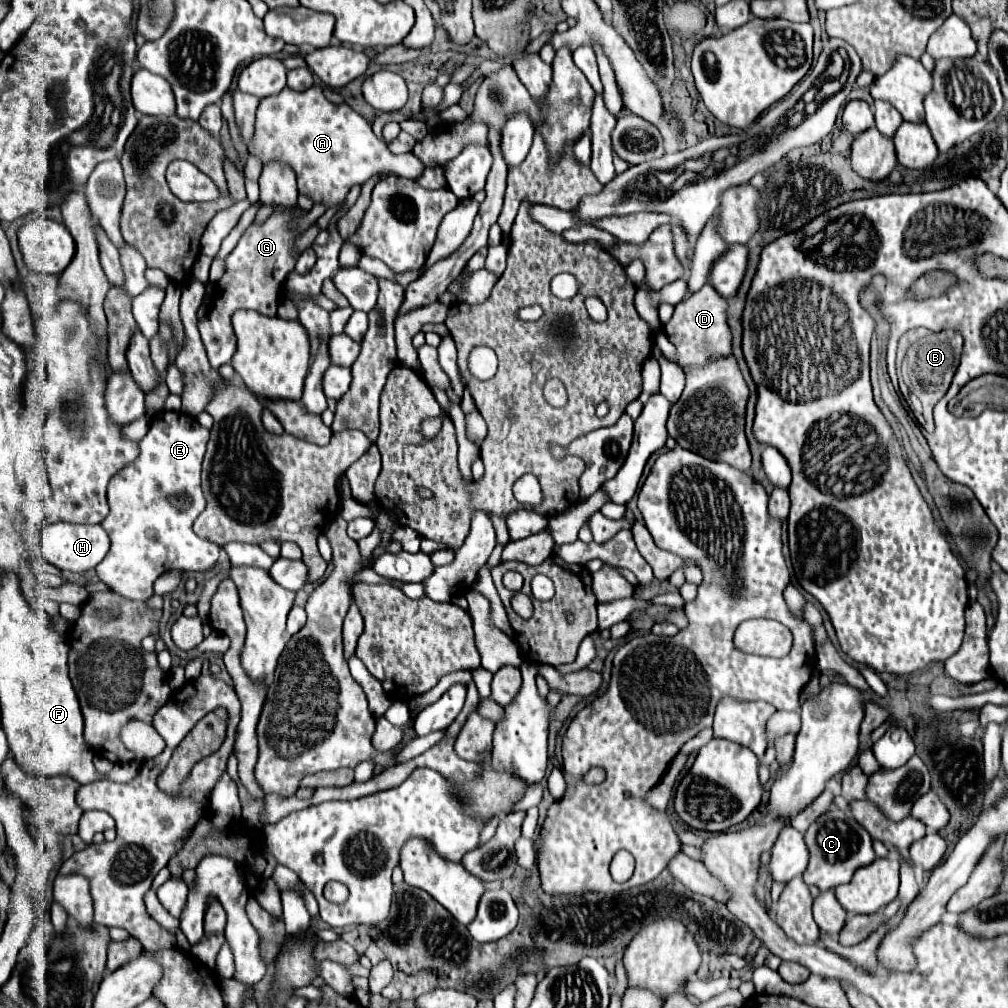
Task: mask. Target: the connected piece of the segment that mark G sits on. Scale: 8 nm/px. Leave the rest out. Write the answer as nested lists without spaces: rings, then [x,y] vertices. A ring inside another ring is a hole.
[[[279,209],[263,223],[253,221],[241,235],[233,253],[225,259],[225,273],[215,285],[213,303],[207,315],[197,323],[213,369],[219,369],[221,365],[229,363],[235,353],[235,333],[231,327],[231,315],[237,309],[253,309],[263,315],[275,317],[285,277],[295,269],[297,263],[295,241],[303,235],[303,231],[293,229],[295,221],[297,213],[293,213],[293,209]]]

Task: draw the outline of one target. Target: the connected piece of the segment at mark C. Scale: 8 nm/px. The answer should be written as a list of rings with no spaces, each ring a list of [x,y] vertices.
[[[833,807],[831,813],[819,817],[819,821],[815,821],[815,825],[811,825],[811,829],[807,829],[805,837],[807,837],[811,861],[803,873],[803,879],[807,885],[817,885],[821,891],[833,889],[837,885],[851,881],[853,873],[859,867],[871,865],[875,861],[873,839],[867,833],[867,829],[861,827],[851,815],[839,811],[837,807]]]

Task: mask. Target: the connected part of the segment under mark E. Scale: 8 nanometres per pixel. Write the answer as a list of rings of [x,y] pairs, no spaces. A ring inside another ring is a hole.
[[[159,411],[151,419],[147,435],[139,441],[139,459],[109,481],[107,499],[111,511],[101,525],[111,539],[111,549],[95,569],[99,579],[123,599],[147,601],[153,595],[155,579],[169,569],[209,571],[223,549],[232,555],[232,565],[255,565],[261,569],[273,565],[275,559],[257,545],[240,542],[217,545],[193,533],[191,525],[205,505],[201,493],[201,463],[207,441],[209,429],[201,427],[195,417]],[[171,497],[187,499],[189,507],[177,509],[171,505]]]

